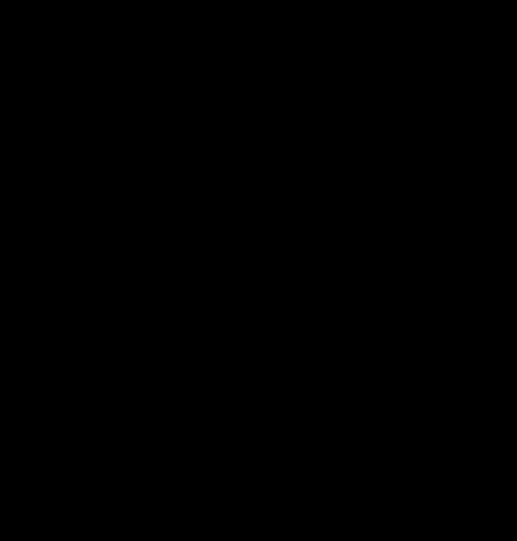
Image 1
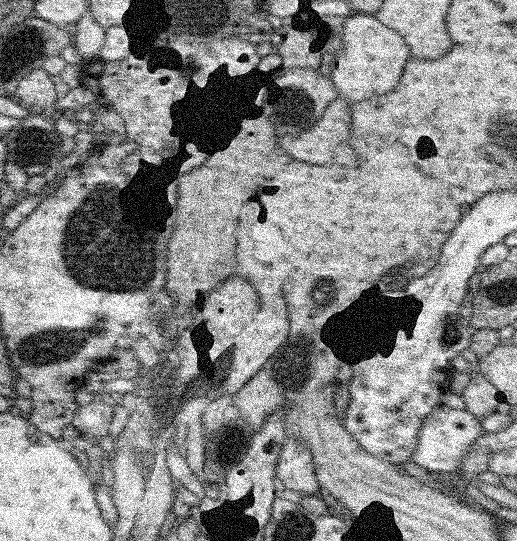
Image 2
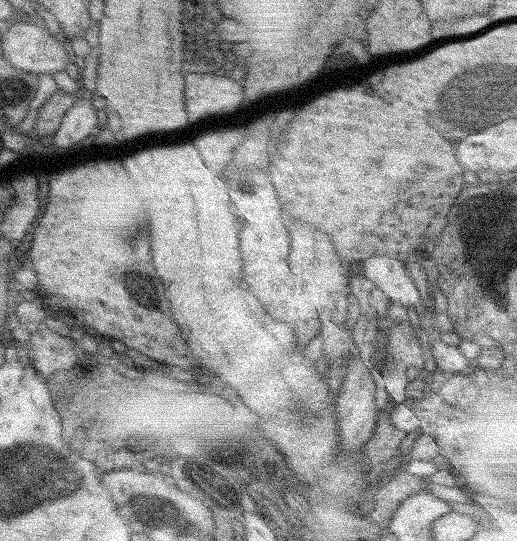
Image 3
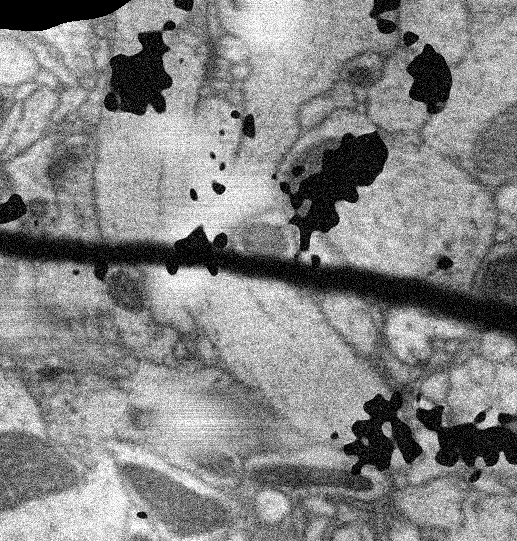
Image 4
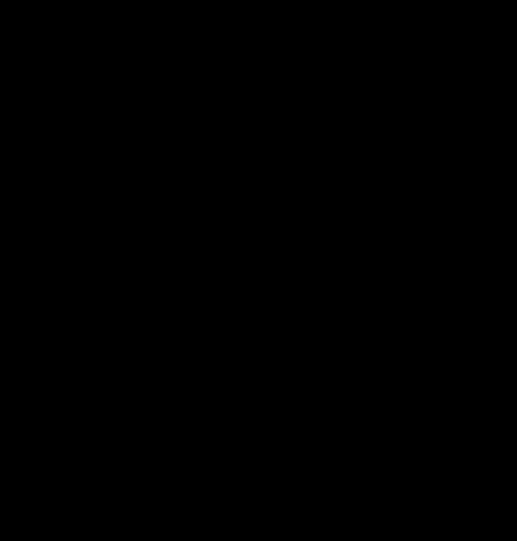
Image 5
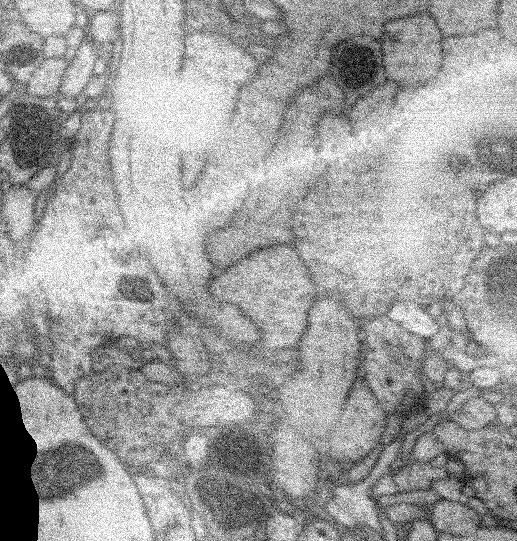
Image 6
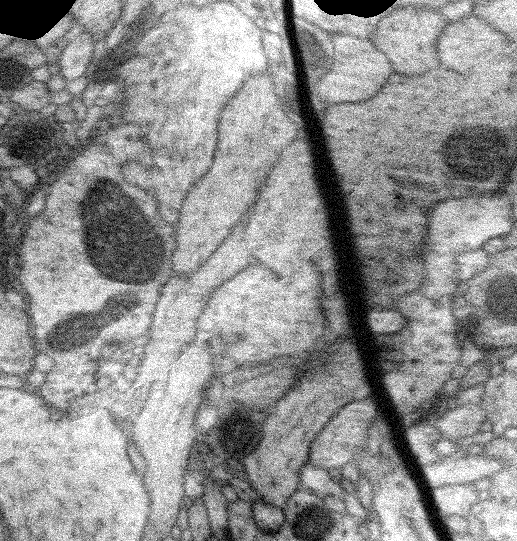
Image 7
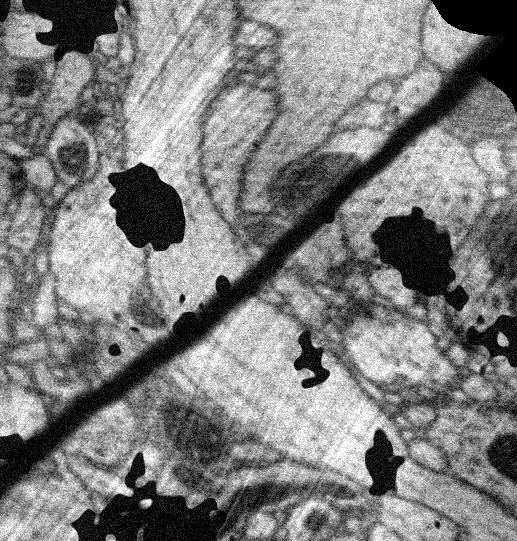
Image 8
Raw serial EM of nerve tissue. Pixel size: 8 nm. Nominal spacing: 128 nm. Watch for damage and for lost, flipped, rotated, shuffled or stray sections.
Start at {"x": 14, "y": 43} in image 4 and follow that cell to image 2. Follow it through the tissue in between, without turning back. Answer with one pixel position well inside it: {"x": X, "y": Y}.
{"x": 64, "y": 4}

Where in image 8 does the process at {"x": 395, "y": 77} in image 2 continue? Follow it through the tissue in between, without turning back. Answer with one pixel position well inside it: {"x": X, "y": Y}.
{"x": 454, "y": 37}

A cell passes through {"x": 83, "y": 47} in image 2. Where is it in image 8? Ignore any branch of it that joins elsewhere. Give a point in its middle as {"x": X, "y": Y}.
{"x": 74, "y": 149}

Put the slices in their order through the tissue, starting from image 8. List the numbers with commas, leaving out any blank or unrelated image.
8, 4, 3, 6, 7, 2

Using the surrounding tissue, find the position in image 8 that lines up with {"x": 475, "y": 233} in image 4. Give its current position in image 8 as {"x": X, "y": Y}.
{"x": 463, "y": 192}

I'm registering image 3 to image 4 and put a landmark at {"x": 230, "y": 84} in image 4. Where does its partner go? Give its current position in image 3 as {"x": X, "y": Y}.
{"x": 222, "y": 68}

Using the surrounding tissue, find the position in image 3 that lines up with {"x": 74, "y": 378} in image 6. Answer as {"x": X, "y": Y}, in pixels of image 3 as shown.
{"x": 60, "y": 372}

